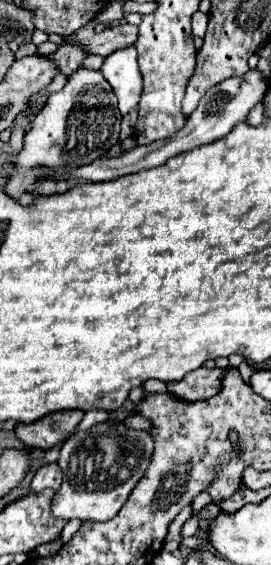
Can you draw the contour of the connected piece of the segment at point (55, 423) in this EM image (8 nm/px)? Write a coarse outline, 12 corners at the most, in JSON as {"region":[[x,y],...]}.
{"region":[[80,410],[16,424],[24,446],[62,444],[84,418]]}

